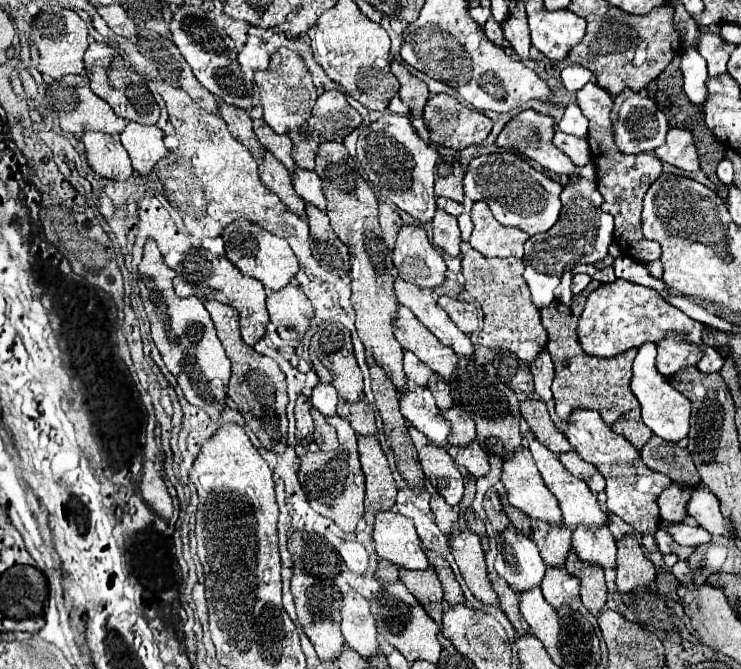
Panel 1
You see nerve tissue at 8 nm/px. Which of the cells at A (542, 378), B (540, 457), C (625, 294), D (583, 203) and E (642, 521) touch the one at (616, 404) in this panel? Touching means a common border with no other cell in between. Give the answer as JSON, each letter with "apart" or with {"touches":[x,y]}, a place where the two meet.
{"A":{"touches":[553,370]},"B":"apart","C":{"touches":[577,335]},"D":{"touches":[547,305]},"E":{"touches":[590,409]}}

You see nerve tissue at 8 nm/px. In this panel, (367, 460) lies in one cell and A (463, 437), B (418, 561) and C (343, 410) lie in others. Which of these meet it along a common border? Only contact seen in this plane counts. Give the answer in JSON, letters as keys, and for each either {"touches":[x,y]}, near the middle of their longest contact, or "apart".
{"A":"apart","B":{"touches":[379,512]},"C":{"touches":[366,435]}}

